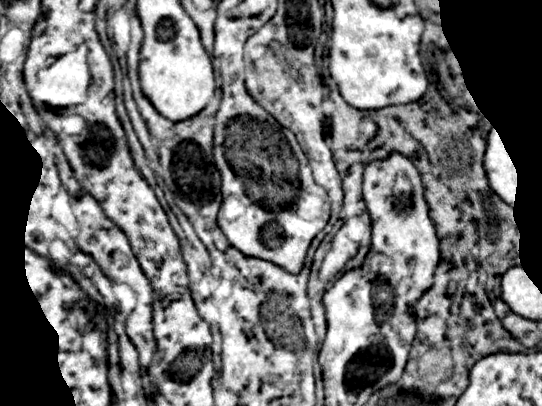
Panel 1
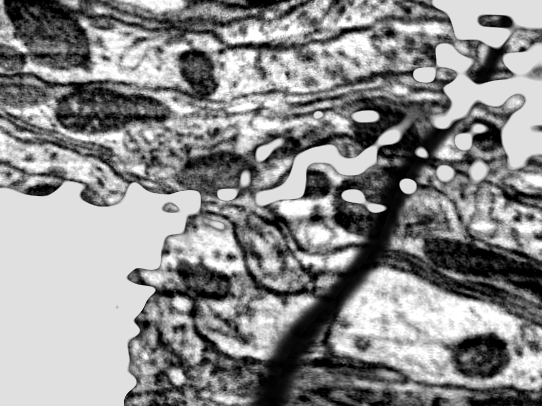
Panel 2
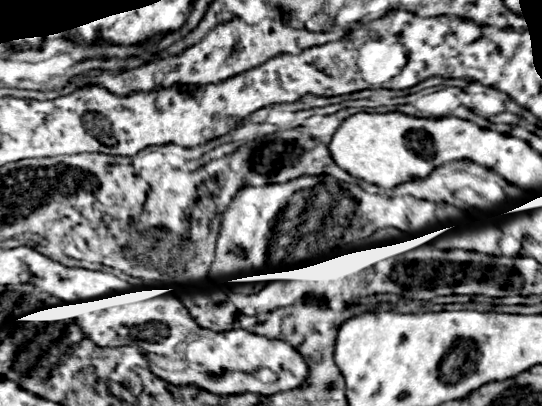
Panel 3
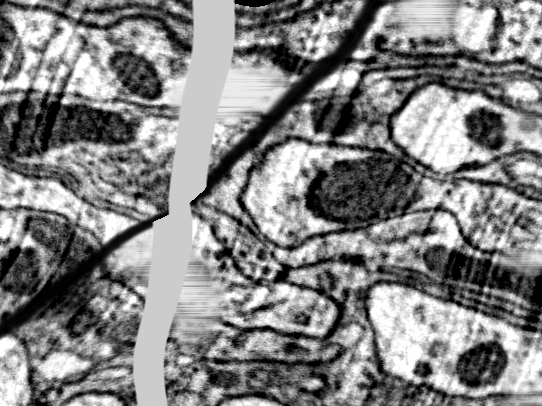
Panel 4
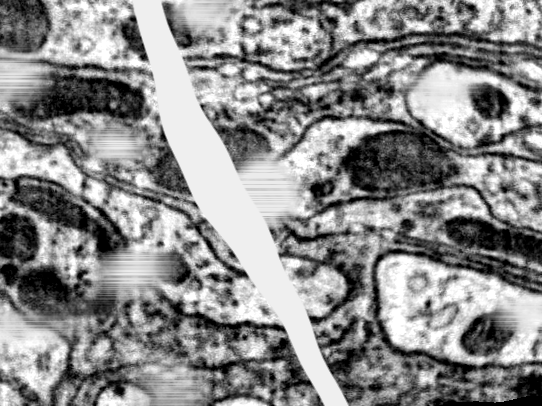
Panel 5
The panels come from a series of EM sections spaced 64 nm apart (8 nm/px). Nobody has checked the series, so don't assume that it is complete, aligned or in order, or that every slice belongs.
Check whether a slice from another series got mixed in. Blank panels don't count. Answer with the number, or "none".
none

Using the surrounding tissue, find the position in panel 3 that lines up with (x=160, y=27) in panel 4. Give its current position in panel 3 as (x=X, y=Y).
(x=100, y=76)

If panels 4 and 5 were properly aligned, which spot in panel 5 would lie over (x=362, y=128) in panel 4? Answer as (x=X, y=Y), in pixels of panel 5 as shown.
(x=385, y=102)

